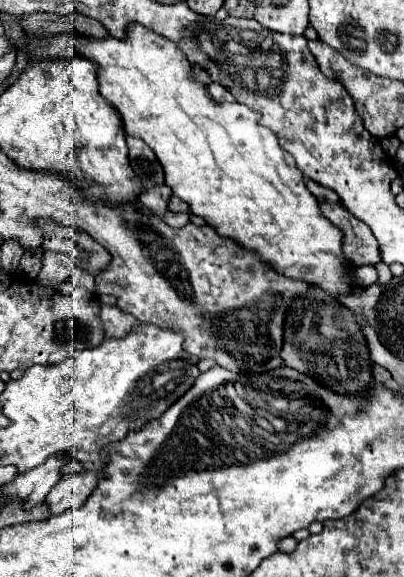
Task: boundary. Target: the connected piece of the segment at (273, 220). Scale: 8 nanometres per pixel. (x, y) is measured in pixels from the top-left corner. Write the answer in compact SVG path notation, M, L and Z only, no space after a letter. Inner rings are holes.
M135 24L135 28L127 32L127 40L117 40L113 36L107 40L75 40L69 34L57 34L31 40L29 50L31 58L71 58L73 52L77 52L95 60L99 64L99 92L119 112L125 132L149 144L165 170L165 180L173 194L187 202L195 216L201 216L209 226L215 226L221 236L229 236L243 244L243 248L259 252L259 256L263 256L279 274L307 284L319 284L331 296L353 290L353 278L341 256L343 232L321 214L319 202L305 188L303 174L295 166L293 156L279 146L277 136L269 128L259 124L259 112L239 102L215 102L203 84L191 82L191 64L177 44Z

